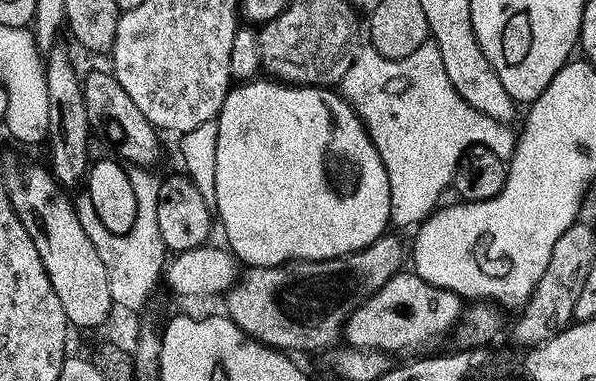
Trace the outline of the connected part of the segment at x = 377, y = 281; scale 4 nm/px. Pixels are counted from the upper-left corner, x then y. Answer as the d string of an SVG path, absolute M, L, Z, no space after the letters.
M386 232L376 238L367 248L338 258L324 258L323 260L302 258L292 262L282 262L279 266L250 266L233 283L232 288L225 291L224 313L244 334L250 334L256 342L262 342L265 346L271 346L275 350L282 352L322 350L325 352L336 343L333 342L336 338L342 337L345 322L354 308L368 300L391 276L402 273L404 266L401 265L404 262L406 265L406 243L404 246L393 235L393 232Z

